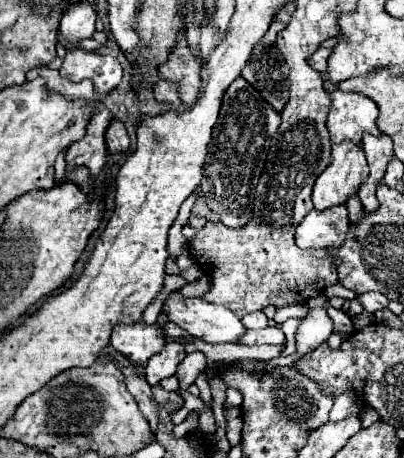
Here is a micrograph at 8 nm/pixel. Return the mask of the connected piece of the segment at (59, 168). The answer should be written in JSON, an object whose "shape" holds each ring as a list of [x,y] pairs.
{"shape":[[[67,149],[61,151],[55,160],[54,164],[54,172],[55,172],[55,182],[56,184],[60,184],[62,180],[64,180],[65,176],[65,169],[66,169],[66,161],[65,161],[65,155],[66,155]]]}

